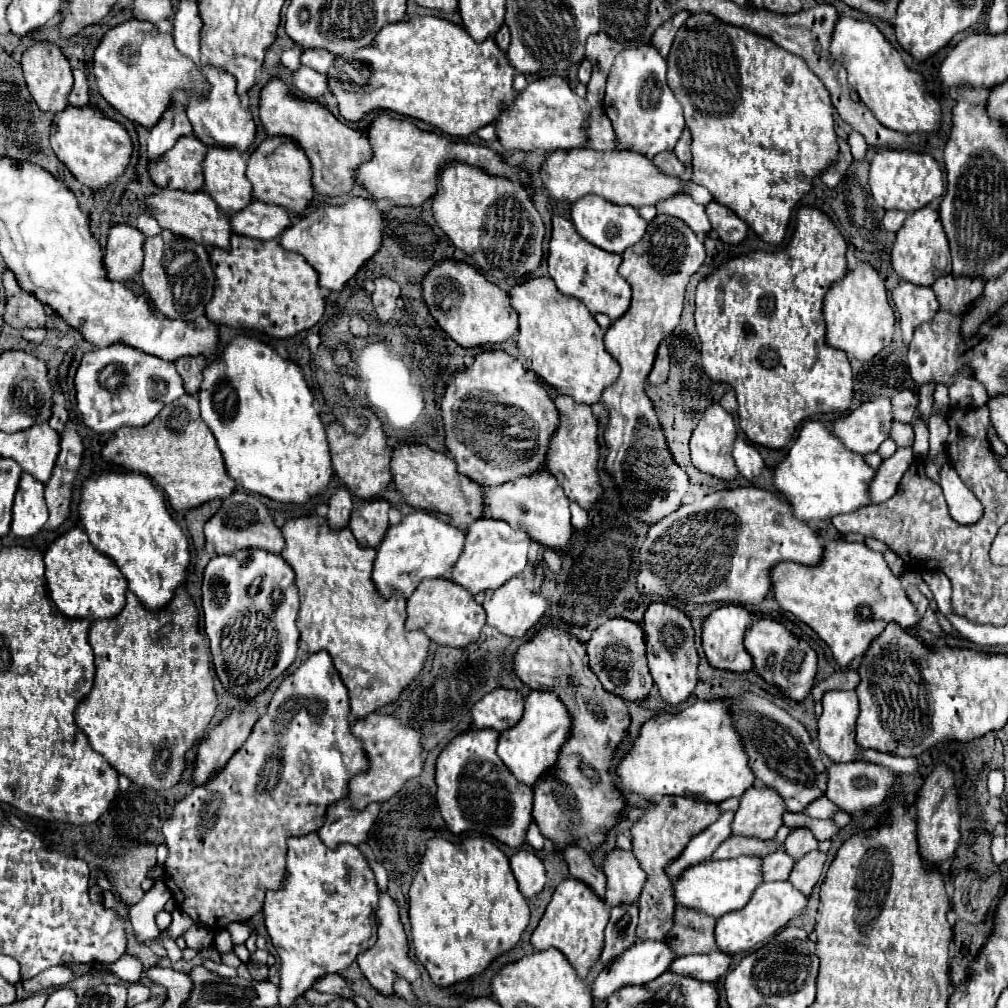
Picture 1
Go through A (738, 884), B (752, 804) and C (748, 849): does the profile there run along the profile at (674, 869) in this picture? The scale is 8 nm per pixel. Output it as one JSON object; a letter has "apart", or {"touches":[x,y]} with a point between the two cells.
{"A":{"touches":[689,866]},"B":{"touches":[731,823]},"C":{"touches":[719,845]}}

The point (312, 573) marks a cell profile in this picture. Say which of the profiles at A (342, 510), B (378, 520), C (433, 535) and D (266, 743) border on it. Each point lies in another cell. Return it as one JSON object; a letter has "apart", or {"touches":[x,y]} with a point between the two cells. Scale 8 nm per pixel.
{"A":{"touches":[334,527]},"B":{"touches":[357,540]},"C":{"touches":[373,580]},"D":{"touches":[339,674]}}

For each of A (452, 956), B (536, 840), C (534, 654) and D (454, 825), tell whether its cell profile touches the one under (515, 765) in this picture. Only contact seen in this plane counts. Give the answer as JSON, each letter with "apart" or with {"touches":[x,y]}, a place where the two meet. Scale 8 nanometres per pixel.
{"A":"apart","B":"apart","C":{"touches":[570,727]},"D":{"touches":[507,767]}}

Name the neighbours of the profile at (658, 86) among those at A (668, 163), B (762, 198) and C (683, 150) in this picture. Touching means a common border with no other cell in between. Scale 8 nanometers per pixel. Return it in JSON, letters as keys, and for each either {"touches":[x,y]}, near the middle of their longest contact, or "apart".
{"A":{"touches":[661,152]},"B":{"touches":[673,92]},"C":{"touches":[678,139]}}

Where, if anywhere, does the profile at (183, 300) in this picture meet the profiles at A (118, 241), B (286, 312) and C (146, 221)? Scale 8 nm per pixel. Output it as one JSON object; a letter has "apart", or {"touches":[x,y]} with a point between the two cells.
{"A":{"touches":[142,256]},"B":{"touches":[213,284]},"C":{"touches":[155,234]}}

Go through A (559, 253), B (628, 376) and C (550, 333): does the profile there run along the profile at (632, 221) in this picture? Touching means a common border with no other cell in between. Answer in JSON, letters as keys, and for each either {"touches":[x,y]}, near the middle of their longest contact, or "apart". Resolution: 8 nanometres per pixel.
{"A":{"touches":[590,241]},"B":{"touches":[639,240]},"C":"apart"}

